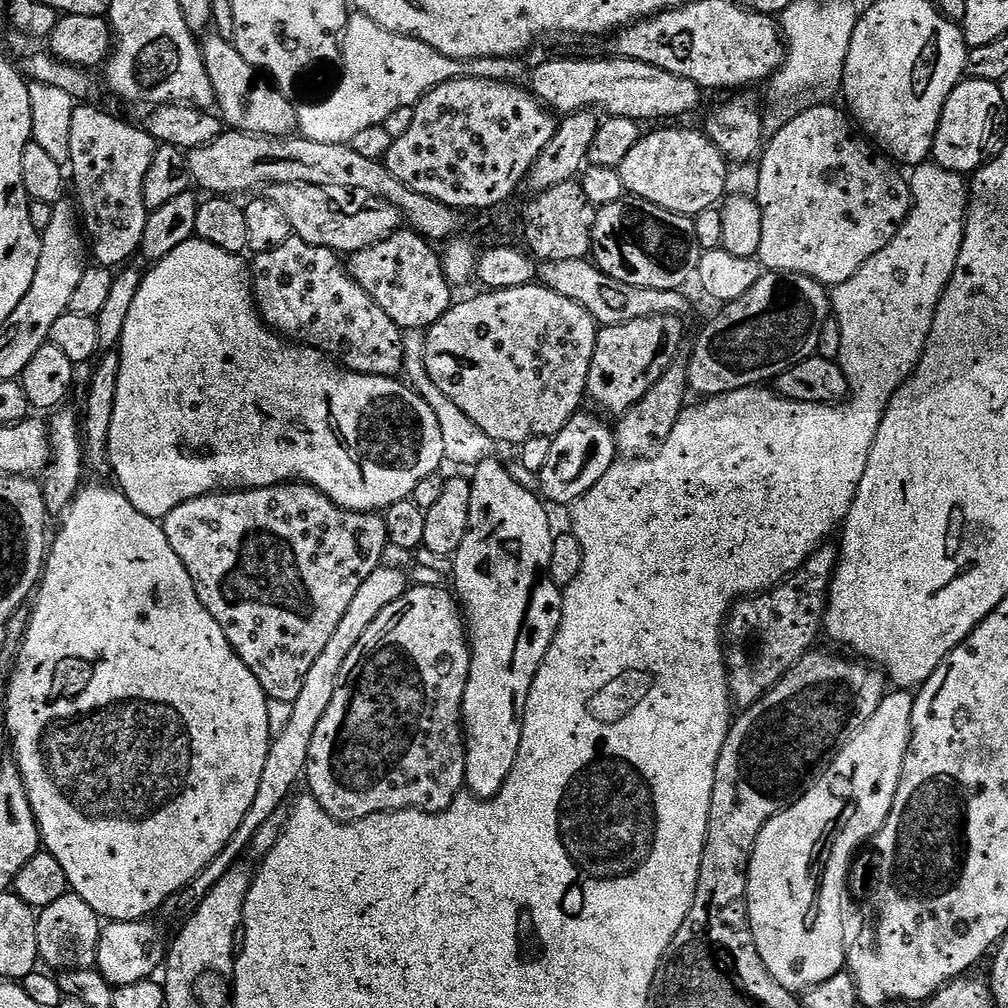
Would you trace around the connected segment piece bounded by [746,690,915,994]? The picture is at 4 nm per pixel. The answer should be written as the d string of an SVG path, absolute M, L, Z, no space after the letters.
M892 690L885 695L884 700L880 703L879 710L854 734L854 738L849 740L839 754L834 758L834 762L826 769L824 775L813 784L812 789L805 794L798 802L788 805L784 811L780 812L774 818L766 822L762 834L758 834L758 842L752 847L752 857L748 867L748 921L750 930L754 934L754 946L758 946L758 954L770 970L774 982L782 986L787 992L793 994L803 994L808 989L826 982L826 978L834 978L834 974L845 971L846 957L850 943L850 931L844 925L844 903L848 900L848 867L852 864L852 855L860 848L863 840L871 841L876 833L882 830L890 810L894 806L894 794L898 794L898 782L902 778L902 766L905 758L908 757L908 743L912 737L912 711L914 710L915 699L913 693L908 690Z

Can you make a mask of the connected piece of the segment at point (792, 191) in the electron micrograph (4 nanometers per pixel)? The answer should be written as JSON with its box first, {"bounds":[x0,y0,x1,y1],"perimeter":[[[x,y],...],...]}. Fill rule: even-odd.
{"bounds":[755,102,912,286],"perimeter":[[[828,102],[817,103],[815,106],[805,107],[797,111],[790,120],[786,121],[780,130],[765,143],[764,151],[758,161],[760,168],[758,190],[755,194],[755,202],[761,208],[762,214],[762,242],[758,255],[761,265],[769,272],[789,272],[790,274],[802,274],[806,278],[814,278],[819,284],[835,286],[846,282],[846,278],[854,278],[858,270],[878,250],[882,250],[898,234],[898,230],[904,225],[908,217],[908,211],[912,209],[912,192],[908,189],[908,180],[899,167],[893,161],[885,158],[857,129],[850,119],[847,111],[839,112],[831,108]]]}

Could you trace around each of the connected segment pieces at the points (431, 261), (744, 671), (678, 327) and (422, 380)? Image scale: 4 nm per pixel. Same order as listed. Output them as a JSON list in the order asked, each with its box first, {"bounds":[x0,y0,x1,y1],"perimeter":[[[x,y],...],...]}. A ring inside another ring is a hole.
[{"bounds":[346,230,454,330],"perimeter":[[[401,230],[366,250],[351,253],[346,267],[354,282],[386,310],[386,315],[400,329],[427,330],[437,324],[454,303],[454,286],[444,273],[441,253],[432,248],[435,247],[417,232]]]},{"bounds":[722,542,839,709],"perimeter":[[[825,542],[795,574],[771,592],[736,601],[724,622],[722,639],[724,660],[728,663],[728,685],[737,709],[746,709],[761,700],[792,667],[813,651],[815,644],[812,643],[822,636],[832,573],[839,561],[837,545]]]},{"bounds":[587,316,684,417],"perimeter":[[[651,316],[609,328],[601,327],[596,334],[594,358],[590,362],[587,399],[593,400],[601,413],[609,412],[604,413],[609,417],[623,416],[679,357],[676,355],[684,340],[684,322],[678,316]]]},{"bounds":[403,334,494,466],"perimeter":[[[420,334],[405,335],[403,375],[407,383],[415,388],[416,393],[428,403],[430,410],[434,410],[434,418],[438,418],[438,427],[442,429],[442,450],[445,461],[449,465],[452,463],[475,466],[484,460],[493,459],[494,442],[488,437],[486,430],[482,430],[482,426],[476,425],[466,414],[462,414],[462,410],[458,410],[458,406],[454,406],[454,402],[450,402],[450,398],[446,398],[442,390],[438,390],[434,378],[430,378],[426,370],[425,341],[425,337]]]}]

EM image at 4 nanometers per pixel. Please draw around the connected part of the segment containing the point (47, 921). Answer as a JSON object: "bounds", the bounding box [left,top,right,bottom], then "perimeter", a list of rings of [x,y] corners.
{"bounds":[35,892,101,971],"perimeter":[[[69,892],[37,913],[35,933],[38,937],[40,960],[57,971],[95,967],[101,917],[82,898]]]}

